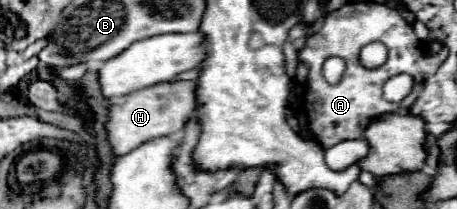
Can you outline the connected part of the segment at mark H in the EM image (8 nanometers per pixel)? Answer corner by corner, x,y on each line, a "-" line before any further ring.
194,81
158,83
152,87
128,93
122,103
110,105
108,119
104,123
114,159
130,153
132,149
140,147
150,139
168,137
182,131
186,119
192,113
194,113

